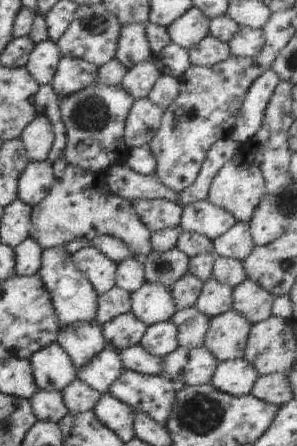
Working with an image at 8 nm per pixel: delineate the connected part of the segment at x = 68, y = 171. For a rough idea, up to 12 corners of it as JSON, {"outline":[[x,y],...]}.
{"outline":[[62,157],[33,207],[42,250],[116,237],[140,261],[152,232],[103,175]]}

